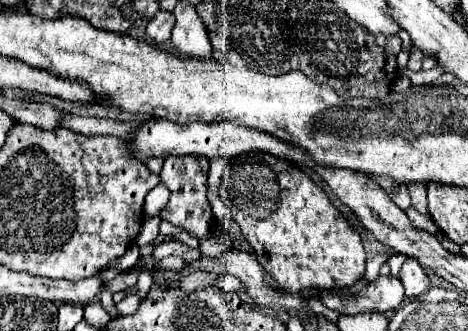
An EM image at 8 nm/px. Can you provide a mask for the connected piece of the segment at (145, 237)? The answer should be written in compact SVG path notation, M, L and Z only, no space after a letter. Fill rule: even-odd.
M154 217L154 219L146 219L144 221L144 227L140 231L140 235L136 237L136 243L138 245L148 245L152 243L156 237L158 237L158 227L160 227L160 217Z

